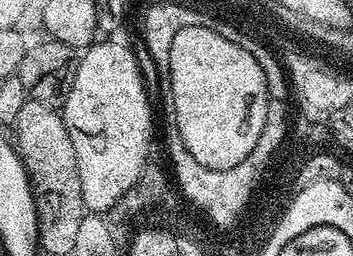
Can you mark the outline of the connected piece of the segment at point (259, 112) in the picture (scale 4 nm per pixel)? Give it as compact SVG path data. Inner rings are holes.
M183 28L183 32L177 33L175 40L171 40L171 80L167 86L173 89L172 121L177 123L187 152L191 152L199 164L212 170L233 170L255 148L267 120L270 97L267 80L258 61L237 40L220 35L211 28Z

